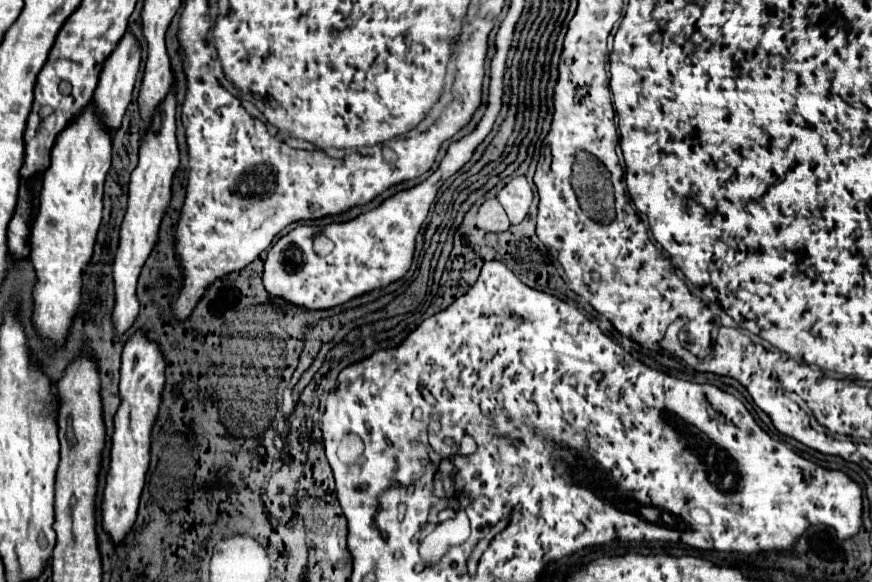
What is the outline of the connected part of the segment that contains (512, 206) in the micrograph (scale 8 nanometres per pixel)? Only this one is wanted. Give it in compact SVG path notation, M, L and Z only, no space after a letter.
M516 176L498 192L496 198L504 206L510 222L520 224L532 204L532 188L526 182L526 176Z

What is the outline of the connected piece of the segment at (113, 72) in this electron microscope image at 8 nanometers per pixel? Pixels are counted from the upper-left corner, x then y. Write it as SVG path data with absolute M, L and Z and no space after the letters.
M128 30L122 40L118 42L118 46L114 48L114 54L110 54L104 62L104 68L100 72L100 82L98 88L94 92L94 102L98 102L98 110L102 110L102 114L106 114L106 118L110 116L110 126L114 126L114 132L118 130L122 116L126 112L126 106L132 100L132 90L134 90L134 82L140 70L140 62L142 62L142 46L136 40L134 32Z

